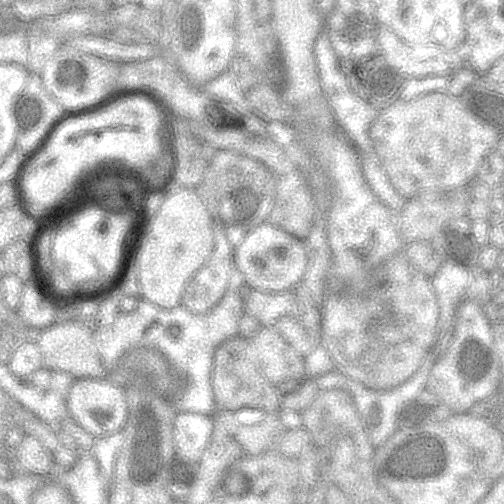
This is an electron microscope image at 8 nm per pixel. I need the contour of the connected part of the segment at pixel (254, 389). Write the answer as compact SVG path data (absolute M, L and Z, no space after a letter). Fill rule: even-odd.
M237 335L223 342L216 349L213 358L212 387L216 411L257 408L270 413L283 414L276 386L268 380L261 369L251 338Z

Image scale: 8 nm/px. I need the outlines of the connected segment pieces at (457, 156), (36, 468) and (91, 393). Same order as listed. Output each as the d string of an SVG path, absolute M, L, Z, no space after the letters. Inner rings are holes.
M432 92L381 108L369 128L380 162L395 191L409 200L425 189L467 187L484 158L496 150L499 134L476 120L459 97Z
M25 435L14 458L13 467L17 464L24 473L46 477L49 476L52 463L40 441L33 436Z
M76 379L67 396L67 406L72 418L95 438L110 436L122 430L128 418L128 404L124 387L103 379Z

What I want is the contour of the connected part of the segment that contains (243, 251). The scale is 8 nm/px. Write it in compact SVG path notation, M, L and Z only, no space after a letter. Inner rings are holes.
M263 222L242 241L235 252L235 262L245 277L245 283L252 289L283 292L301 282L306 270L307 254L303 241Z

